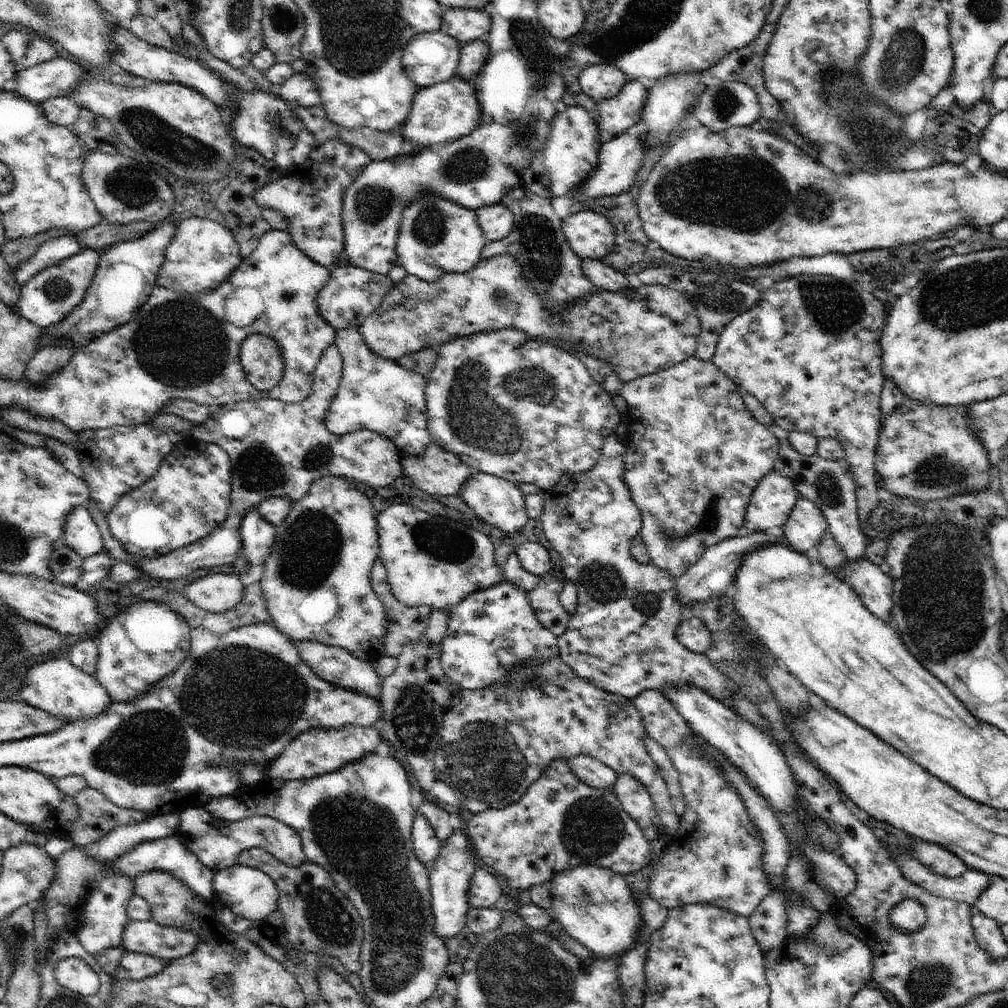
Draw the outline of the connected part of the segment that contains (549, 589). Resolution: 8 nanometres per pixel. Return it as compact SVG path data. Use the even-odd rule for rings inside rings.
M548 572L542 576L540 584L532 592L527 592L530 608L534 610L534 616L538 618L538 622L557 637L562 636L568 628L571 617L560 606L559 601L559 594L564 588L565 581L566 578L558 578L554 572Z

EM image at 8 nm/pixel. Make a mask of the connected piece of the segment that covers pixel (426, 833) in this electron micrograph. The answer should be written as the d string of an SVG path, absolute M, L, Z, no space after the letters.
M417 815L414 819L411 840L416 858L432 870L442 848L442 842L424 815Z

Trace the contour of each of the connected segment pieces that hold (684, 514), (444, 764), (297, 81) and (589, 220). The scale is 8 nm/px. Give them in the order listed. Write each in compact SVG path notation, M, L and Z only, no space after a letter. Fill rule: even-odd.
M690 357L688 360L683 360L678 366L648 376L638 377L632 382L623 383L617 394L620 394L622 400L626 400L627 404L626 422L624 424L628 428L628 434L626 434L628 440L625 442L624 480L626 480L626 486L630 490L632 500L641 512L642 530L640 530L639 535L642 536L642 540L646 544L646 550L650 554L650 563L670 572L677 579L684 576L710 547L736 537L738 530L744 524L745 510L748 508L754 488L763 476L770 474L778 458L777 438L752 416L750 408L745 404L742 393L734 380L728 378L714 362L703 361L698 357Z
M558 654L546 658L544 662L534 660L516 672L512 670L510 681L509 686L492 684L482 690L462 689L459 703L443 716L441 743L434 757L434 774L456 792L459 806L472 812L472 815L488 809L506 808L528 792L528 788L542 776L553 760L591 756L613 768L619 775L634 776L650 793L665 833L673 835L676 832L679 816L674 812L660 768L646 748L648 734L631 699L582 680Z
M296 73L281 85L278 94L294 106L317 107L322 104L318 84L310 80L306 73Z
M579 211L561 219L562 232L581 259L602 260L619 237L609 219L594 211Z

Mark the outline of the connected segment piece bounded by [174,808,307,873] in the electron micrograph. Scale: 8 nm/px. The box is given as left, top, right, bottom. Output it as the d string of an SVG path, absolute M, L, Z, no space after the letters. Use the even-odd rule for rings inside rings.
M189 808L181 812L180 823L174 833L182 836L186 848L215 873L238 865L238 856L252 848L264 848L266 852L270 852L272 856L290 867L298 868L307 861L300 834L292 826L269 815L254 815L239 821L228 822L228 820L215 819L203 808Z

